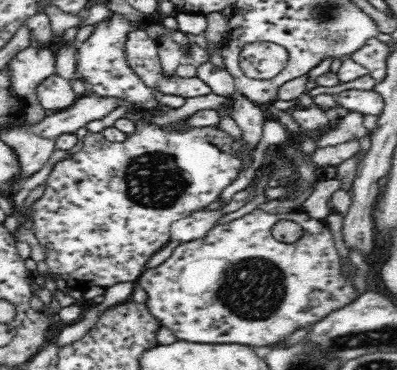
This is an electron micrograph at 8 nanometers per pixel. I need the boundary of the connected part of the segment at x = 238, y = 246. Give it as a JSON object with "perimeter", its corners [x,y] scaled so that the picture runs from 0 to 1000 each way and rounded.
{"perimeter":[[[640,565],[635,573],[577,603],[542,608],[511,643],[496,643],[448,662],[436,676],[431,692],[403,719],[368,724],[368,732],[350,749],[343,768],[345,776],[363,781],[375,795],[370,824],[385,854],[416,884],[426,884],[443,914],[458,922],[481,922],[484,927],[617,927],[617,932],[640,941],[708,930],[715,916],[725,914],[753,884],[768,884],[791,870],[798,873],[826,846],[889,819],[904,803],[887,776],[892,738],[874,757],[859,743],[859,705],[854,703],[854,686],[849,686],[849,668],[844,668],[844,641],[839,641],[836,622],[819,600],[819,592],[793,592],[766,570],[736,570],[710,578],[713,592],[743,597],[743,603],[753,603],[763,614],[763,635],[743,662],[708,657],[708,651],[698,651],[688,641],[688,608],[698,597],[708,597],[708,578],[673,576]]]}

